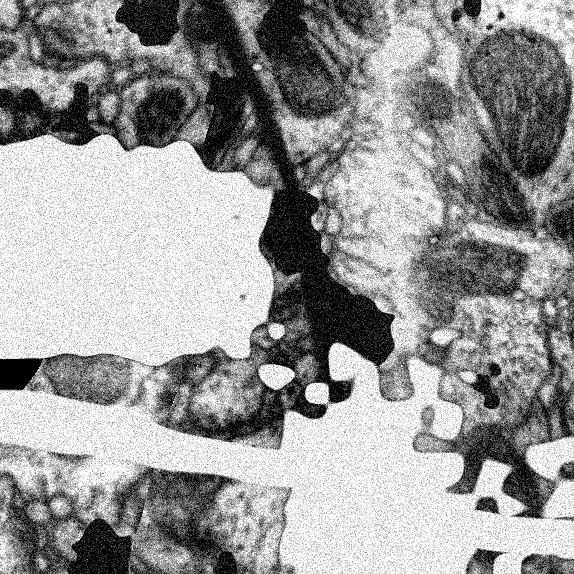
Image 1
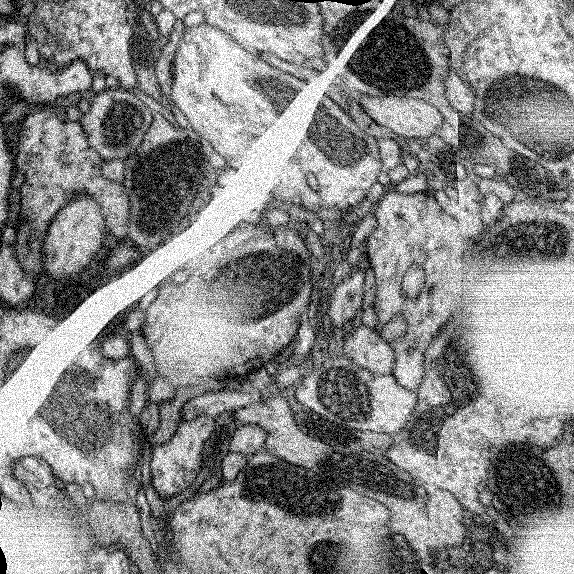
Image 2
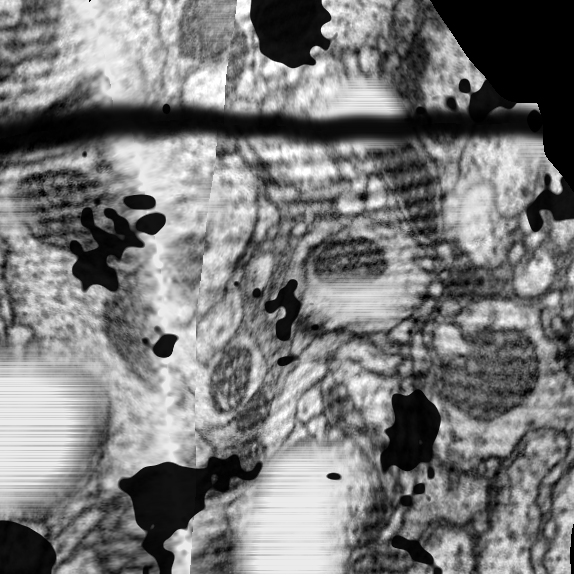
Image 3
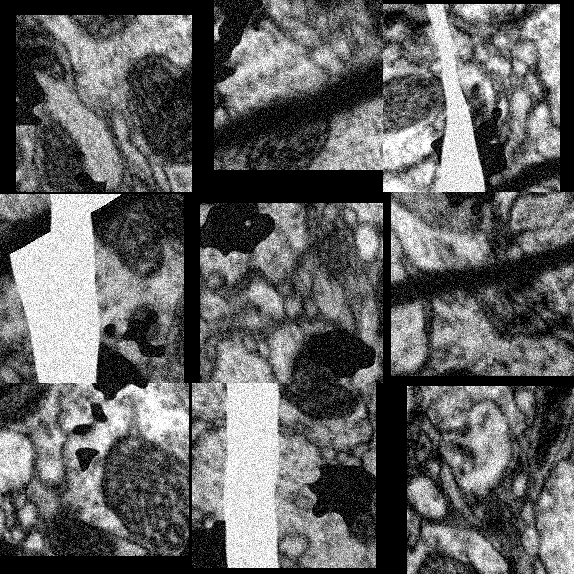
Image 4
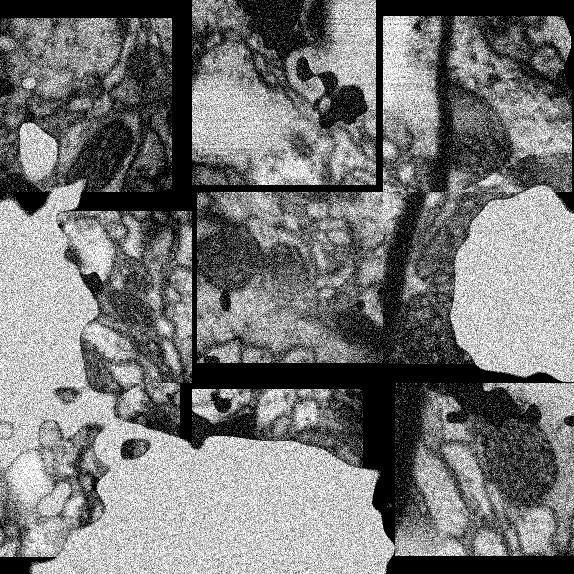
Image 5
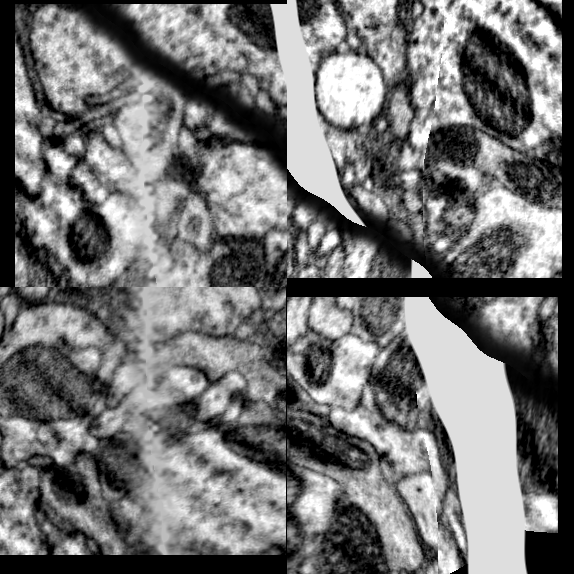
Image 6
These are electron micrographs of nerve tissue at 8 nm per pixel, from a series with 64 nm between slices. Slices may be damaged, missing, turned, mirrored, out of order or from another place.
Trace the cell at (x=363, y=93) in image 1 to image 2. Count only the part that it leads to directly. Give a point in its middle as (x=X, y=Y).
(x=390, y=149)

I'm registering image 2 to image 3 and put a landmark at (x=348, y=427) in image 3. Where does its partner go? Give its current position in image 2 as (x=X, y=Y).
(x=199, y=476)

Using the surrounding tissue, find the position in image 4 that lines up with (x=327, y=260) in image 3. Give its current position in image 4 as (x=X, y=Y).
(x=432, y=97)

